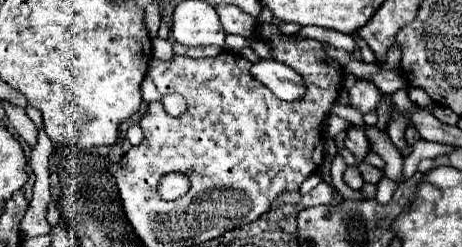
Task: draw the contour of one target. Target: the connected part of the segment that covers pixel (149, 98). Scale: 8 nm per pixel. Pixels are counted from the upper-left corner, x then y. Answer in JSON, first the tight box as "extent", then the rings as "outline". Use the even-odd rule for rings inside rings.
{"extent":[142,77,160,103],"outline":[[[146,77],[144,83],[142,83],[142,97],[144,97],[146,103],[152,103],[152,101],[160,99],[160,93],[156,91],[156,87],[154,87],[154,83],[152,83],[150,77]]]}

